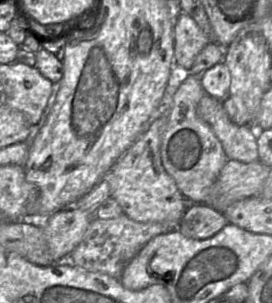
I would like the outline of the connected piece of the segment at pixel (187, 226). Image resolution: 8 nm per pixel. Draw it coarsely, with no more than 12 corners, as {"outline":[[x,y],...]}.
{"outline":[[189,204],[179,224],[188,238],[204,240],[227,224],[224,215]]}

